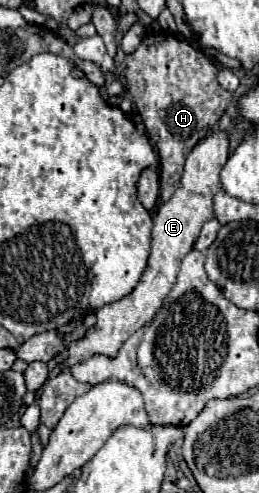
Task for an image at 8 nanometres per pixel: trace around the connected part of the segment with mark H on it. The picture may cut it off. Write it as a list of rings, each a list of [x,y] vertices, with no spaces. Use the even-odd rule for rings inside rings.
[[[151,32],[141,46],[127,56],[127,96],[137,106],[143,124],[149,130],[149,142],[159,156],[161,202],[167,202],[179,188],[185,158],[193,146],[203,140],[225,114],[233,94],[217,82],[217,66],[191,44],[177,40],[167,32]]]

